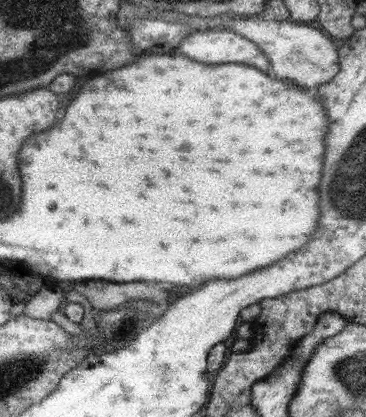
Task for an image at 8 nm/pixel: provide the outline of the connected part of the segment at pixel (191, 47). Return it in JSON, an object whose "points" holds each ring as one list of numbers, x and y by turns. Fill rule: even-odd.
{"points":[[220,27,205,34,190,32,175,50,201,64,246,64,264,73,268,65,267,57,256,44]]}

